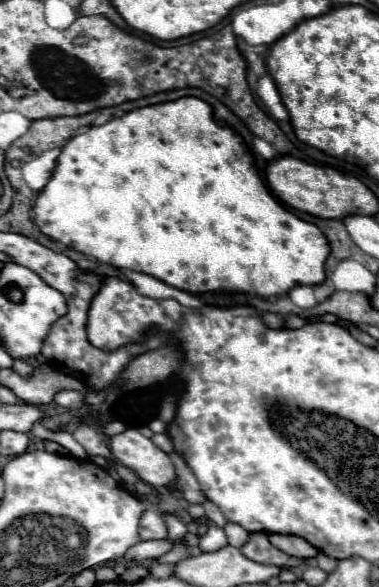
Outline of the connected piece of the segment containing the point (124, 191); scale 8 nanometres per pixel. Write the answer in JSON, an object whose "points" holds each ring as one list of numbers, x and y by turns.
{"points":[[179,98,145,106,103,126,91,126,61,148,57,168,35,200,35,224,49,238,99,262,145,272,191,294,221,291,271,298,299,284,323,282,327,238,315,224,297,218,275,200,251,160,241,136,217,124,207,102]]}

